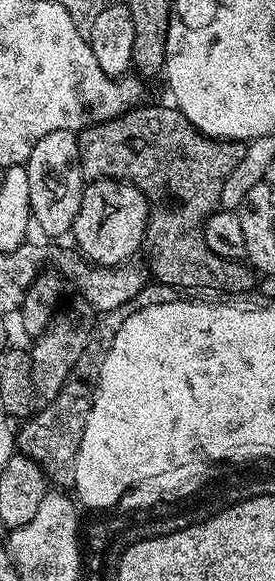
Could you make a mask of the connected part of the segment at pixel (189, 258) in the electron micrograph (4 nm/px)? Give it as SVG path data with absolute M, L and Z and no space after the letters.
M139 104L132 110L116 115L112 120L88 126L78 134L78 162L82 165L83 179L117 178L131 182L142 191L142 195L150 204L149 222L146 225L142 250L153 272L153 281L182 290L187 287L211 287L218 288L224 296L245 296L255 289L255 271L241 259L225 260L216 256L208 248L208 244L205 244L201 229L206 218L219 207L224 180L232 173L232 168L240 164L243 147L237 142L207 138L173 105L146 105Z

